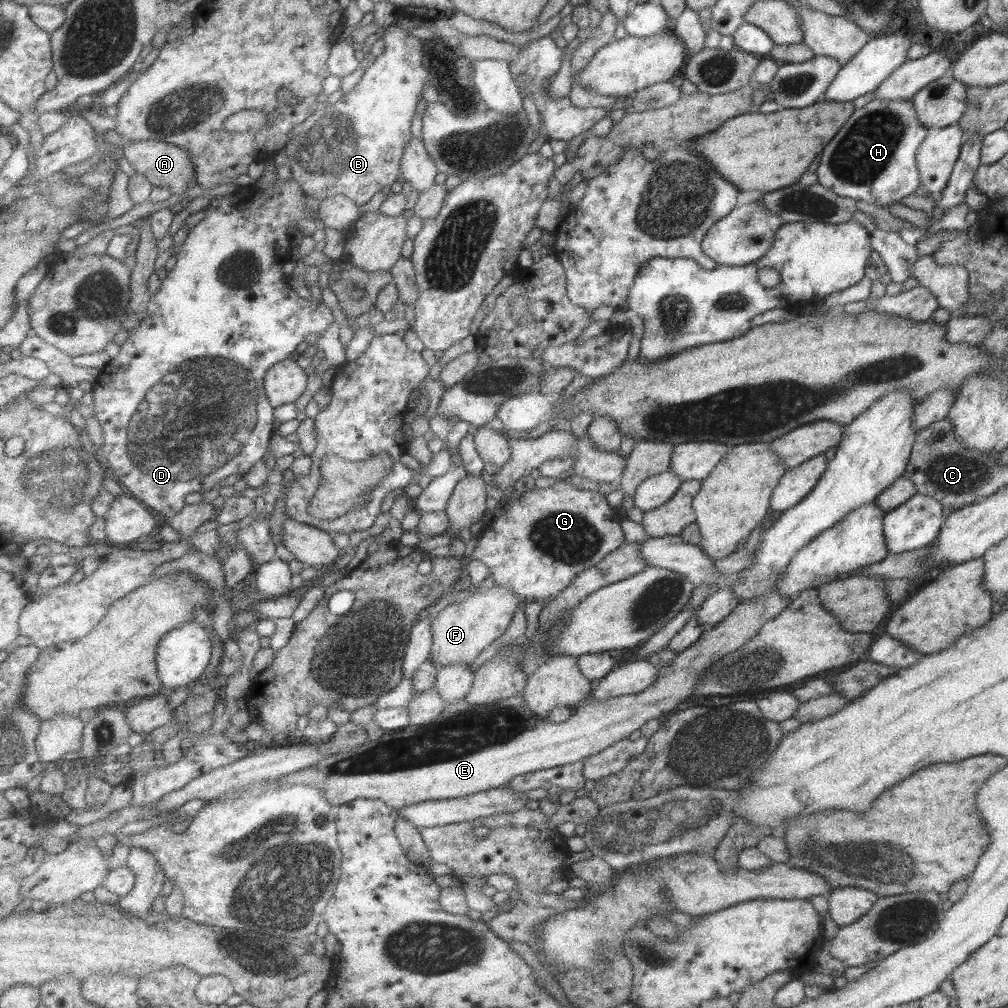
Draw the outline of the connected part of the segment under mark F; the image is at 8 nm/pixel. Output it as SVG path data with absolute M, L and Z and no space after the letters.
M495 584L486 591L476 590L463 601L452 603L433 619L433 649L430 659L439 668L450 664L471 664L487 646L505 634L517 606L525 600L513 588Z

